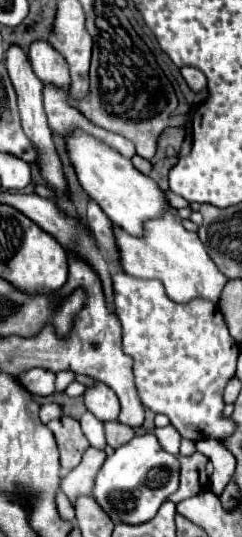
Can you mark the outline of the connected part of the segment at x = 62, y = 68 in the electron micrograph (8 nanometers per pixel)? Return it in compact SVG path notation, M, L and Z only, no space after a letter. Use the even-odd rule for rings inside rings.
M35 41L31 45L29 61L33 65L35 75L45 85L55 85L69 93L69 75L67 75L65 59L47 41Z

